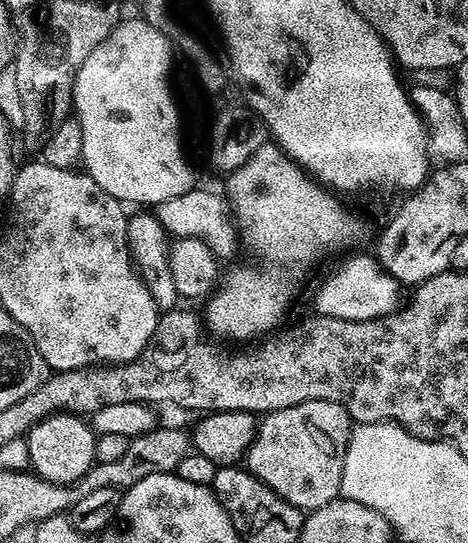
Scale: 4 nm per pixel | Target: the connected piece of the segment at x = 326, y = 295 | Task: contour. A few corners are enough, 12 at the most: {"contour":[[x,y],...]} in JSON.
{"contour":[[376,257],[351,258],[321,286],[318,315],[375,320],[402,287]]}

